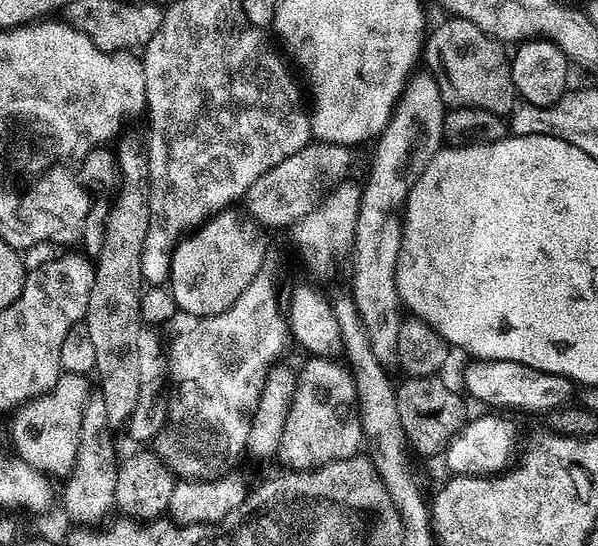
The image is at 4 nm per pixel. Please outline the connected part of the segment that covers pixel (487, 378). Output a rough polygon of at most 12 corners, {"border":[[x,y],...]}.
{"border":[[474,360],[462,380],[491,409],[553,413],[572,380],[507,360]]}

